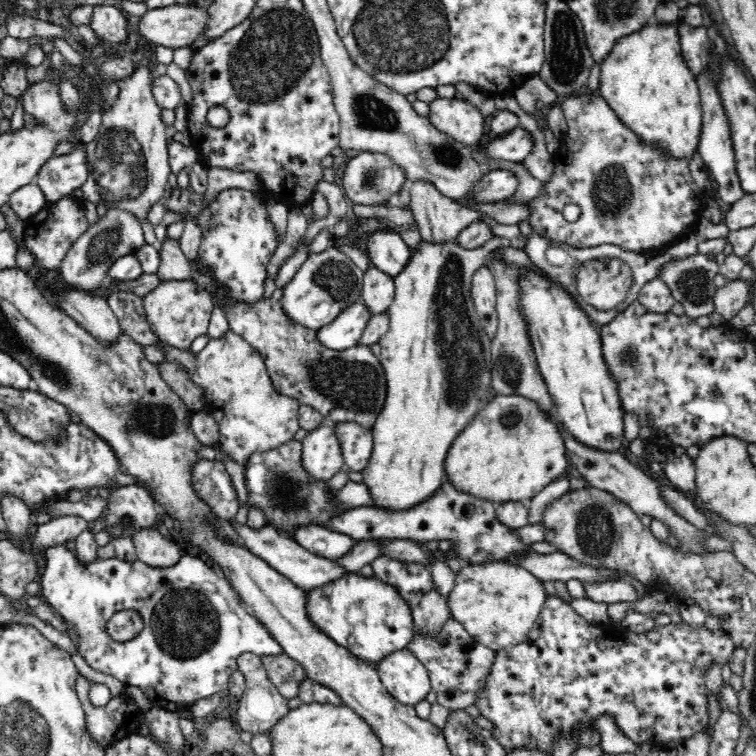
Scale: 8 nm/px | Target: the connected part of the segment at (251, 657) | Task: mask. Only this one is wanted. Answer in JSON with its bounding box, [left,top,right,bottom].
[237,652,290,737]

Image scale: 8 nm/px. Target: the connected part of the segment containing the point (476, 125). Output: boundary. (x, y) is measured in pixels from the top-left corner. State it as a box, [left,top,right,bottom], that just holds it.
[428,97,489,145]

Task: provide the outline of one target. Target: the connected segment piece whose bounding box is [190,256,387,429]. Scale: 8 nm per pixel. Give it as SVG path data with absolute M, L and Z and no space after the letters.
M200 256L190 262L191 273L211 278L208 293L218 301L229 330L258 352L278 393L318 410L330 424L356 422L371 429L384 406L387 384L384 367L368 346L354 346L340 352L325 348L318 341L316 330L288 320L280 307L283 290L276 289L271 296L262 296L256 302L235 300L220 281L212 279L210 266L199 260Z

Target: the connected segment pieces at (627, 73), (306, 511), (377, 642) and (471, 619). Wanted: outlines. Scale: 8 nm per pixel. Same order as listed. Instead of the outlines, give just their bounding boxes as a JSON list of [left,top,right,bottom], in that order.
[[599,24,702,161],[245,439,342,537],[306,573,414,663],[447,563,547,651]]

